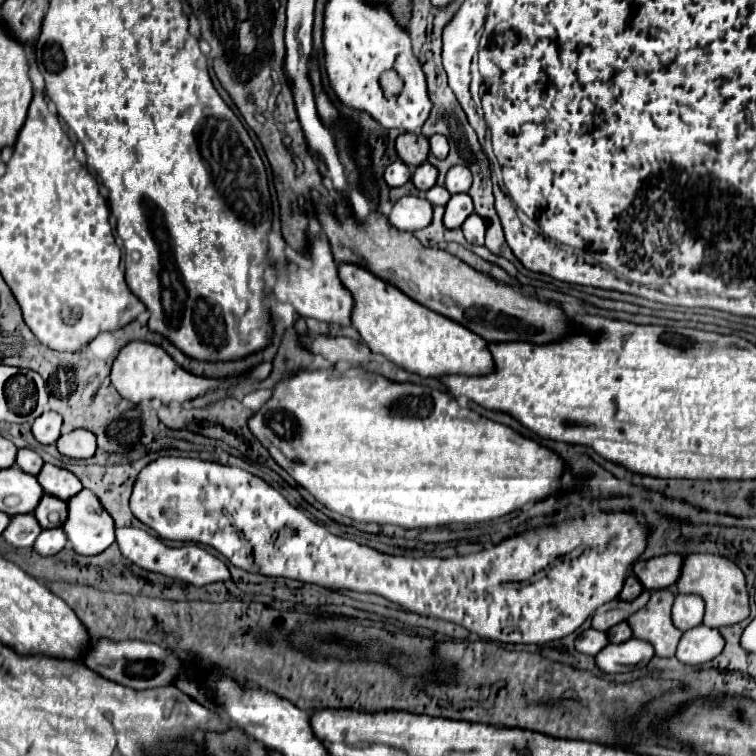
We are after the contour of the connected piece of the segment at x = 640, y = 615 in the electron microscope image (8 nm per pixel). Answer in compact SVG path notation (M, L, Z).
M657 590L651 594L647 606L627 620L633 630L633 638L649 642L655 648L655 656L659 658L673 656L683 634L671 622L671 606L673 594L667 590Z

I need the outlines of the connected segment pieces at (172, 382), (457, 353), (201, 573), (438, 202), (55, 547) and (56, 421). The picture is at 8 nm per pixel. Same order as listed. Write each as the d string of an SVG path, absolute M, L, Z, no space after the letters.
M129 342L119 356L113 362L111 368L111 382L117 388L117 392L121 392L121 396L125 396L125 400L139 404L145 400L161 400L163 404L183 404L187 400L193 400L197 396L203 396L205 392L213 390L215 382L207 380L207 378L199 378L189 374L187 370L183 370L181 366L177 366L173 362L171 356L165 354L163 348L147 344L147 342Z
M341 264L339 278L353 294L355 308L351 322L371 352L383 354L399 368L423 378L441 378L445 374L487 376L495 370L495 362L485 346L485 340L481 340L475 332L459 326L455 320L449 320L421 306L419 302L399 292L395 286L379 280L355 264Z
M117 528L115 530L115 542L119 544L119 550L127 560L131 560L133 564L137 564L145 570L159 572L159 574L169 576L169 578L179 578L179 580L195 584L195 586L207 586L207 584L231 578L225 562L221 562L217 556L209 554L207 550L203 550L199 546L171 548L171 546L165 546L157 536L153 536L145 530L139 530L139 528Z
M433 186L431 190L427 190L427 194L425 194L425 198L433 204L433 206L445 206L447 202L449 202L449 198L451 198L451 194L443 188L443 186Z
M49 528L49 530L43 530L41 536L37 536L33 548L41 554L41 556L51 556L51 554L57 554L67 542L67 536L63 532L63 528Z
M43 412L35 422L33 422L33 436L41 444L53 444L59 438L59 428L61 428L61 416L55 412Z

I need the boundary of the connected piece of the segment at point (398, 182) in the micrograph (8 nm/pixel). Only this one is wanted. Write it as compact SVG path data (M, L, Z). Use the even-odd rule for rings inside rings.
M395 160L393 164L389 164L383 172L383 180L387 182L389 188L395 188L395 186L403 186L407 180L411 178L411 170L407 164L403 164L401 160Z

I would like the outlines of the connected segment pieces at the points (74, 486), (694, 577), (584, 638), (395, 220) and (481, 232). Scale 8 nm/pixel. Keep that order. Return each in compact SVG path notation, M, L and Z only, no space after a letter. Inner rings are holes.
M45 464L37 476L41 488L45 490L45 494L57 496L61 500L69 500L71 496L75 496L77 492L83 490L79 478L65 470L65 468L57 468L53 464Z
M689 554L683 558L681 574L675 582L677 594L697 594L705 602L703 624L721 628L727 624L741 622L749 616L749 594L745 588L743 572L727 558L715 554Z
M589 628L585 632L581 632L575 640L575 650L581 654L591 654L595 656L599 650L603 650L607 646L607 634L599 632L595 628Z
M403 196L393 204L387 220L393 228L399 228L401 232L417 232L431 222L431 216L433 206L425 198Z
M471 214L471 216L465 220L465 224L461 226L461 230L463 230L467 242L477 244L477 246L481 246L481 244L485 242L485 222L481 220L481 216Z

